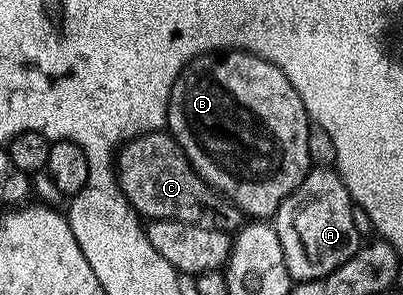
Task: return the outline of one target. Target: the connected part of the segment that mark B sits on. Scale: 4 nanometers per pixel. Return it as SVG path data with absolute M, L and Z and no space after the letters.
M232 50L230 52L204 54L201 58L194 58L180 72L179 79L173 84L173 92L167 105L167 126L175 141L185 152L187 159L190 160L191 167L203 177L203 180L215 190L218 190L224 198L230 200L234 206L239 207L244 215L255 220L270 219L279 209L280 204L303 183L303 177L307 175L308 169L312 165L309 156L309 119L301 96L297 96L293 84L289 84L289 80L277 67L261 60L256 54L245 54L241 50Z

